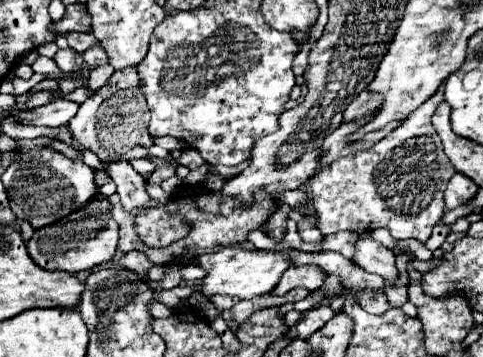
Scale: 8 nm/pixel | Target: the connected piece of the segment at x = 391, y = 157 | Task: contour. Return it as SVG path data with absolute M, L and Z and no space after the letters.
M439 87L439 91L431 99L427 99L427 103L423 103L417 111L413 111L401 127L391 131L385 139L375 143L371 149L345 155L345 157L337 159L335 163L315 171L315 175L311 177L311 201L317 211L317 219L319 219L317 227L323 235L331 235L331 233L337 233L343 229L373 231L373 229L385 227L391 231L391 237L397 241L399 239L417 239L417 241L425 243L431 237L433 227L445 213L443 193L447 189L449 179L455 175L455 167L443 153L441 139L431 125L431 115L443 101L445 101L443 87Z

